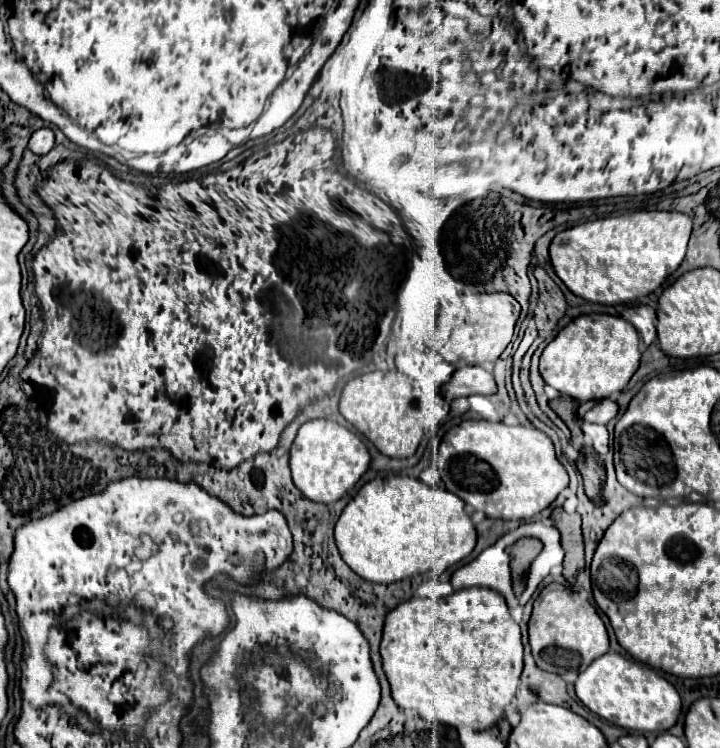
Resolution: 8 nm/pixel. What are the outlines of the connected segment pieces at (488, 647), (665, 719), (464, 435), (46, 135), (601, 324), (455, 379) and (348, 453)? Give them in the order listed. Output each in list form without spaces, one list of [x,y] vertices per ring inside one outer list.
[[[466,588],[438,600],[410,598],[386,614],[380,642],[382,668],[398,708],[416,710],[430,722],[446,720],[472,730],[492,728],[502,718],[520,682],[522,650],[520,626],[510,618],[504,598],[488,588]]]
[[[612,650],[580,672],[576,680],[576,696],[600,718],[636,732],[666,732],[676,724],[682,706],[676,688],[654,668],[636,660],[628,660]]]
[[[466,420],[446,432],[436,462],[444,486],[488,518],[532,518],[568,486],[568,474],[556,458],[552,440],[544,432],[526,426]]]
[[[48,128],[36,130],[28,140],[28,150],[32,150],[34,154],[46,154],[52,150],[52,146],[54,146],[54,132]]]
[[[584,314],[564,326],[540,356],[540,374],[546,384],[576,400],[598,400],[620,392],[640,364],[636,328],[612,314]]]
[[[462,366],[456,368],[450,380],[442,386],[442,396],[452,402],[456,398],[468,398],[472,394],[494,394],[496,382],[488,368],[484,366]]]
[[[308,420],[300,426],[290,448],[290,472],[296,488],[310,500],[332,504],[340,500],[368,470],[370,454],[362,440],[332,420]]]

